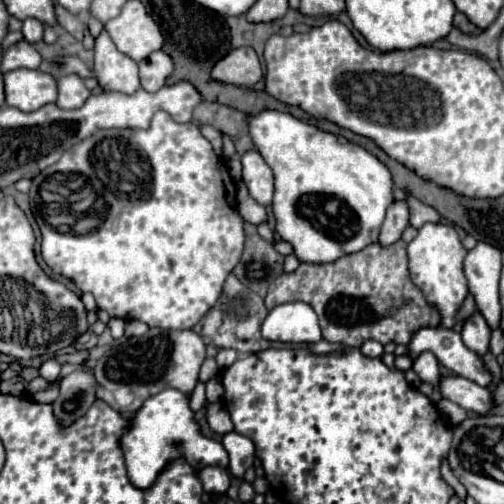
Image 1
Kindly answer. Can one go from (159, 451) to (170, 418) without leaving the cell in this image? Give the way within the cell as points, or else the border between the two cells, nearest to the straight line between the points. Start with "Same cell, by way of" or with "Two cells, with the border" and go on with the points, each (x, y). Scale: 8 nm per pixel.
Same cell, by way of (160, 435)

